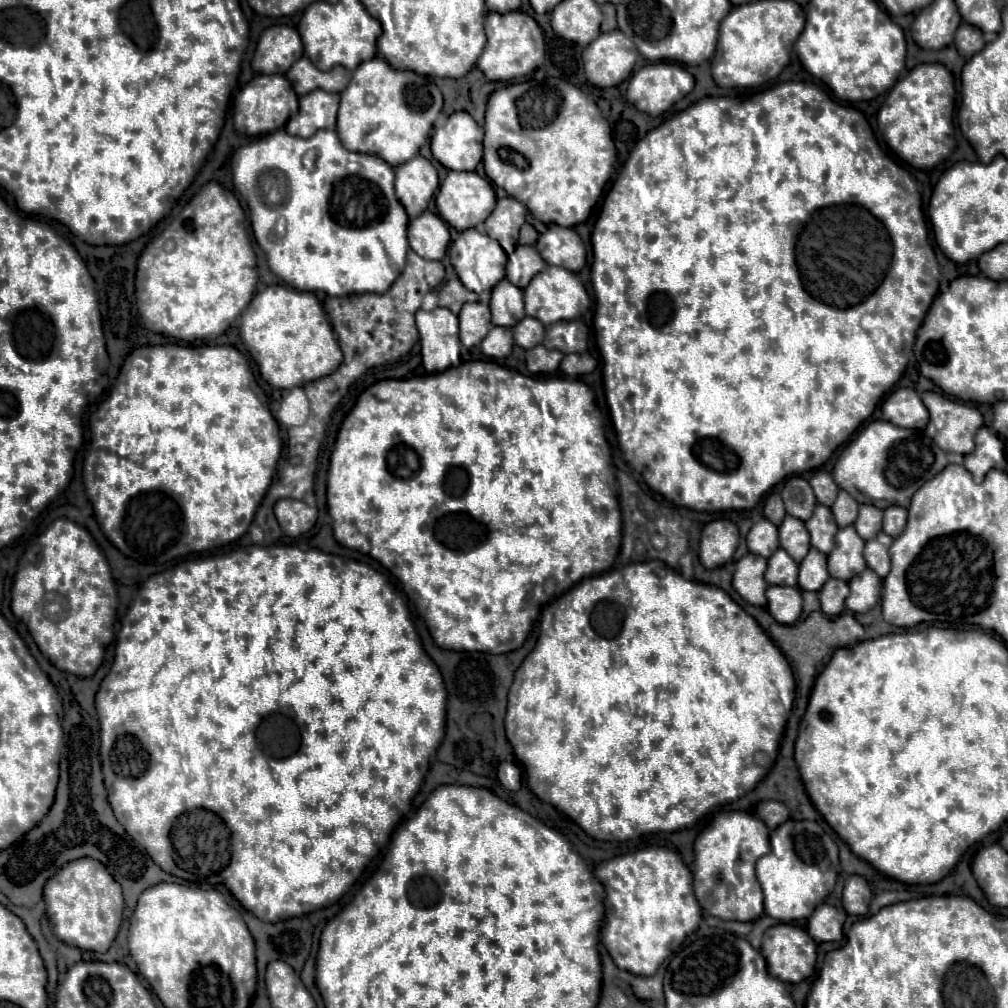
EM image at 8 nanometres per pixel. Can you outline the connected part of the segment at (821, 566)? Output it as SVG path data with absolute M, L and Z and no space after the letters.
M812 547L800 563L798 587L804 591L818 591L824 585L824 581L828 581L828 577L830 575L826 569L826 555Z

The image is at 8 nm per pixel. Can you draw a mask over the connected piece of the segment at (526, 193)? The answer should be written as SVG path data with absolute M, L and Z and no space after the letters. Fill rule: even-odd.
M550 77L542 81L530 79L494 91L486 107L482 144L484 171L494 185L504 189L510 197L520 199L538 221L556 223L560 227L574 227L590 217L590 211L600 199L616 161L610 125L602 117L598 105L576 85ZM506 149L510 149L510 153L520 153L528 165L512 165L512 161L504 161L500 153Z

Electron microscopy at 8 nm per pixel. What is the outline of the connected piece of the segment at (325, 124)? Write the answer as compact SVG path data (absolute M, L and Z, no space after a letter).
M314 89L312 93L300 97L300 109L286 123L286 131L298 137L312 137L318 129L334 129L338 103L338 95Z

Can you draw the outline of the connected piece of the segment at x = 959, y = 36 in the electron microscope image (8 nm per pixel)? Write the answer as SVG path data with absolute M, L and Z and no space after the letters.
M962 23L960 29L956 31L956 49L964 55L964 57L972 57L974 53L982 51L984 47L984 35L980 33L980 29L976 29L974 25Z

